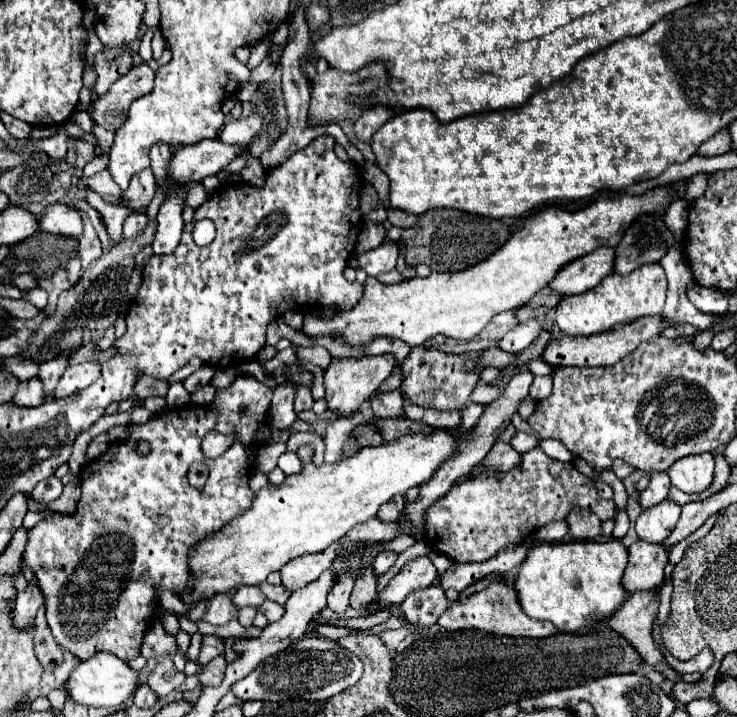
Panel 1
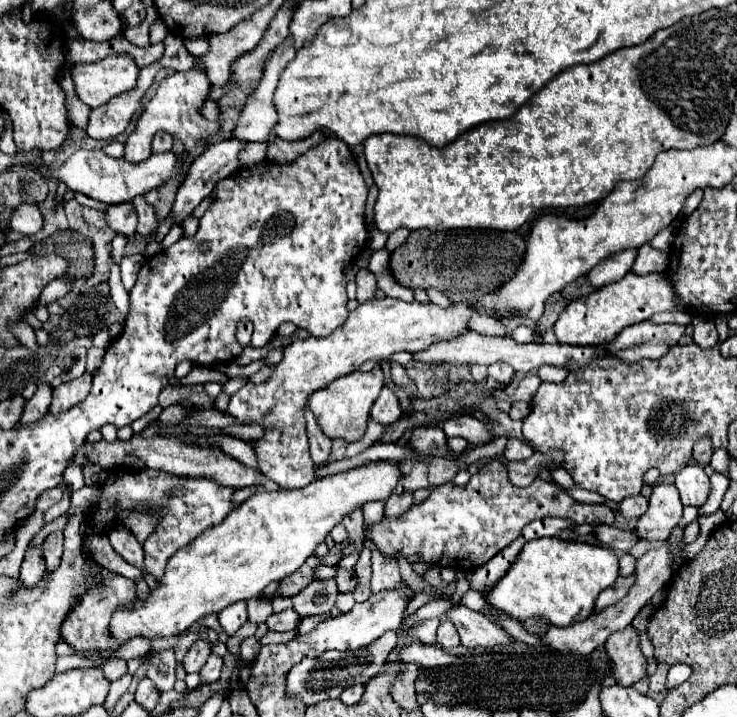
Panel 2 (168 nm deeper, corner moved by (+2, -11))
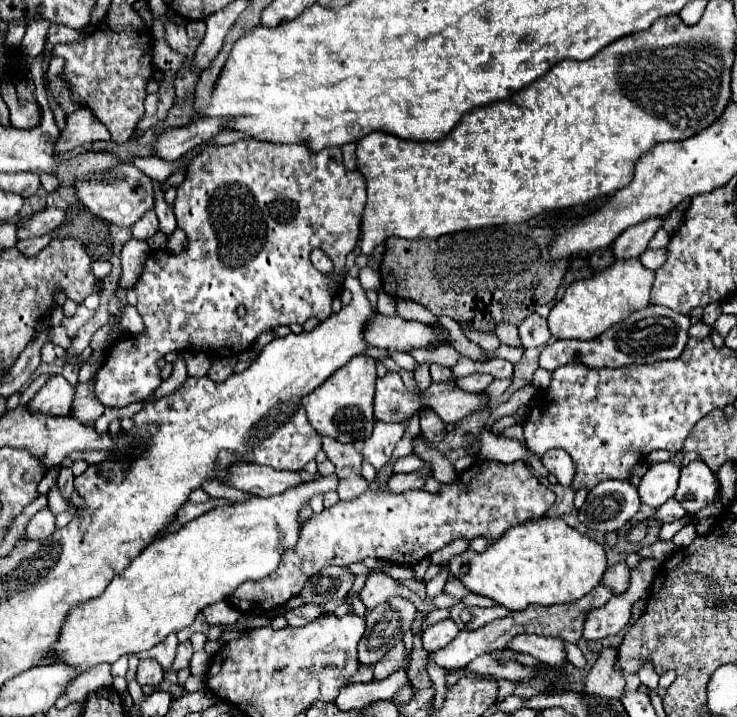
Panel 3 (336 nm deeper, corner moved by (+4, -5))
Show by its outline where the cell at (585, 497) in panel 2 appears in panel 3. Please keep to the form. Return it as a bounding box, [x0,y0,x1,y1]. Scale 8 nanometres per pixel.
[541,449,573,485]

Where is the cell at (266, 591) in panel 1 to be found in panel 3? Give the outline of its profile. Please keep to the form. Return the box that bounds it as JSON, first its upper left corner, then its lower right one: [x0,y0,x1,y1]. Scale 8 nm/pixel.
[299,567,353,605]

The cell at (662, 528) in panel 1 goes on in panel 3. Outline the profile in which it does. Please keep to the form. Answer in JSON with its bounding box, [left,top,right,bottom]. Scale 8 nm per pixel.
[639,461,679,509]

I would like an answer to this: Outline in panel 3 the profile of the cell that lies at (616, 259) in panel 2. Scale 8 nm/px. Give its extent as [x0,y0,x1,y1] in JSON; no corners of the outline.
[611,221,661,261]

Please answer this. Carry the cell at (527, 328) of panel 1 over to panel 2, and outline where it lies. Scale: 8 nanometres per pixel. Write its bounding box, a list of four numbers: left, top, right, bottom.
[489,363,513,385]

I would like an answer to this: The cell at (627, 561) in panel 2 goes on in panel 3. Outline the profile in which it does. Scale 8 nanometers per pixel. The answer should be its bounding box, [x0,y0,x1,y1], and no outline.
[603,561,631,593]

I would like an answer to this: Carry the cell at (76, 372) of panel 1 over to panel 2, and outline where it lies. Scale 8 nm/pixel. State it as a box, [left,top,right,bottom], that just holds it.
[49,373,91,415]

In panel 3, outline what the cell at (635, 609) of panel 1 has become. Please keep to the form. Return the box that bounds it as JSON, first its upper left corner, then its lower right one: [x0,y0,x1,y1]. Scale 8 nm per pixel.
[583,647,625,697]

